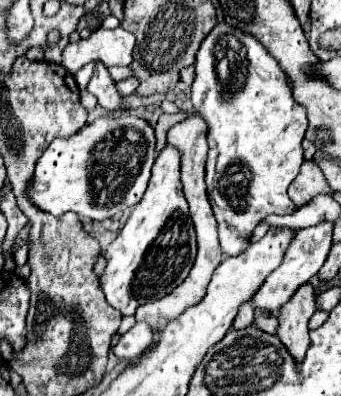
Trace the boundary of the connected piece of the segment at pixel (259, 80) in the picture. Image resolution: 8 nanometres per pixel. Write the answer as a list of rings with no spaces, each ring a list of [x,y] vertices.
[[[216,24],[210,34],[202,40],[200,44],[200,50],[196,54],[196,62],[194,62],[194,68],[196,68],[196,78],[194,78],[194,84],[192,84],[192,104],[194,108],[200,112],[200,116],[208,122],[208,160],[206,160],[206,186],[208,186],[208,198],[210,198],[210,204],[212,204],[212,210],[214,210],[214,216],[218,220],[218,234],[220,234],[220,248],[226,256],[236,256],[240,252],[244,252],[250,244],[250,238],[252,238],[252,232],[254,228],[270,214],[292,214],[292,210],[296,210],[294,202],[288,198],[288,186],[292,184],[292,180],[298,176],[300,172],[300,162],[304,162],[304,154],[302,154],[302,140],[304,140],[304,132],[306,132],[306,126],[308,126],[308,120],[304,116],[304,108],[292,98],[292,92],[286,84],[286,74],[284,70],[280,68],[280,64],[270,56],[270,52],[250,34],[234,28],[234,26],[228,26],[228,24]]]

